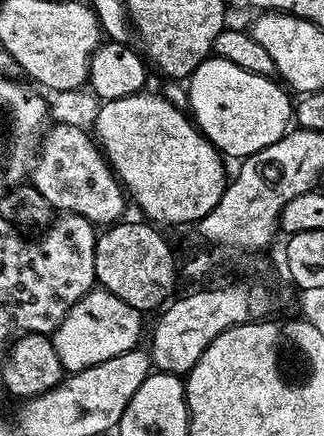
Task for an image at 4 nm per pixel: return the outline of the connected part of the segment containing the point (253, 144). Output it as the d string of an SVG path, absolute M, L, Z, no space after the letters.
M217 56L202 61L188 79L188 110L192 121L227 159L252 156L260 152L260 148L276 144L276 140L288 133L292 126L292 98L290 102L289 96L273 77L248 72L248 68Z

